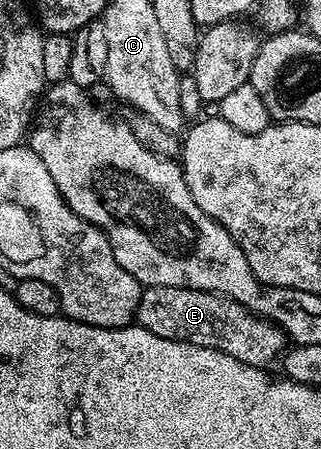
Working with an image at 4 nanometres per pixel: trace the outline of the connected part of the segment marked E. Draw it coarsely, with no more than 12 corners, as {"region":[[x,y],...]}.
{"region":[[144,287],[135,319],[157,337],[266,368],[277,324],[212,291]]}

